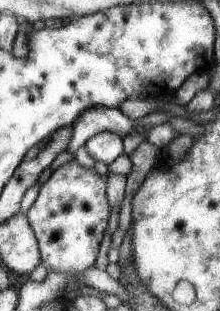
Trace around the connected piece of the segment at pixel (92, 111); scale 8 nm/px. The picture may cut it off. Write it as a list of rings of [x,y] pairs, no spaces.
[[[90,107],[71,124],[71,135],[67,151],[74,153],[91,136],[102,131],[117,134],[120,138],[128,134],[138,122],[126,118],[116,107]]]

